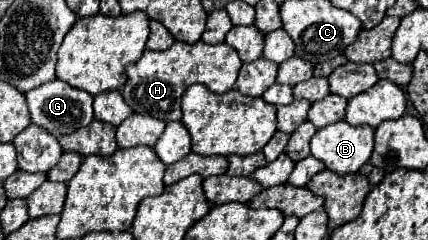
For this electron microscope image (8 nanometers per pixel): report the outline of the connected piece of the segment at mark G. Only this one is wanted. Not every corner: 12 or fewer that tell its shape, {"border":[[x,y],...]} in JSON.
{"border":[[52,80],[26,92],[32,124],[56,138],[94,120],[92,96]]}

